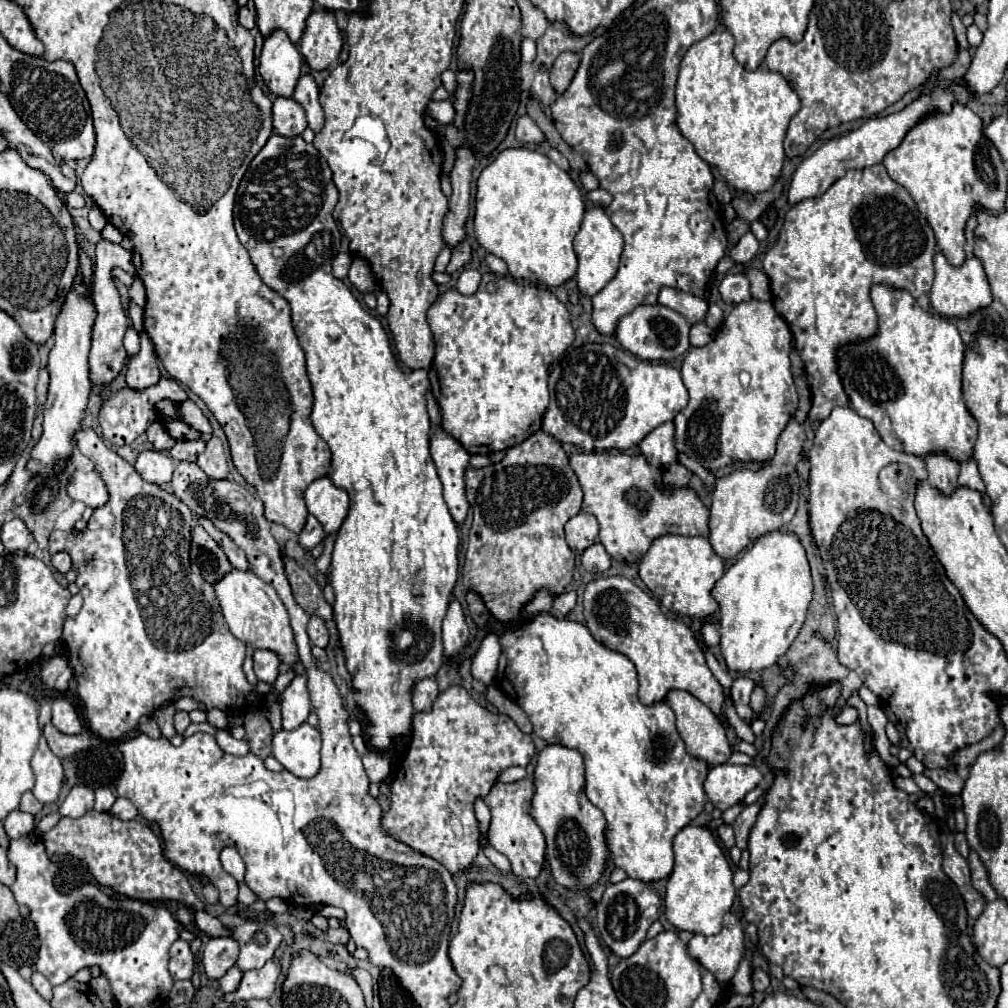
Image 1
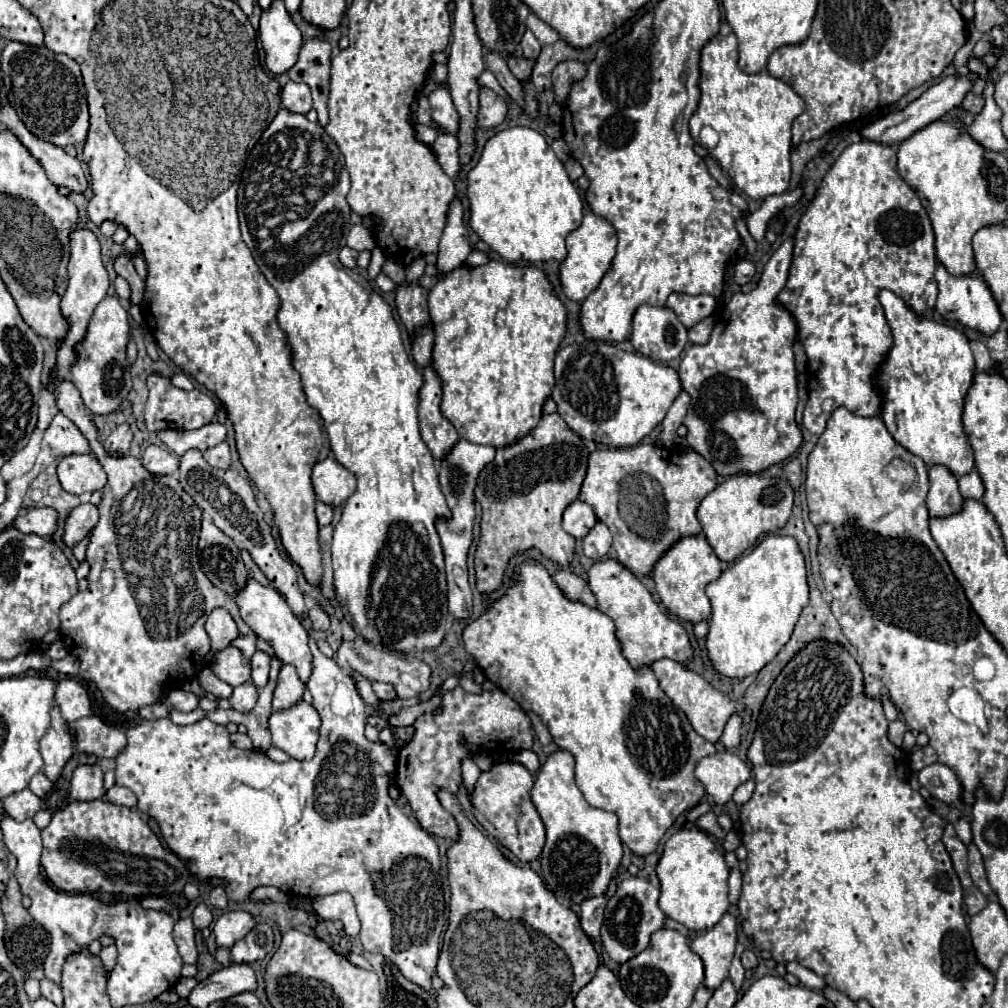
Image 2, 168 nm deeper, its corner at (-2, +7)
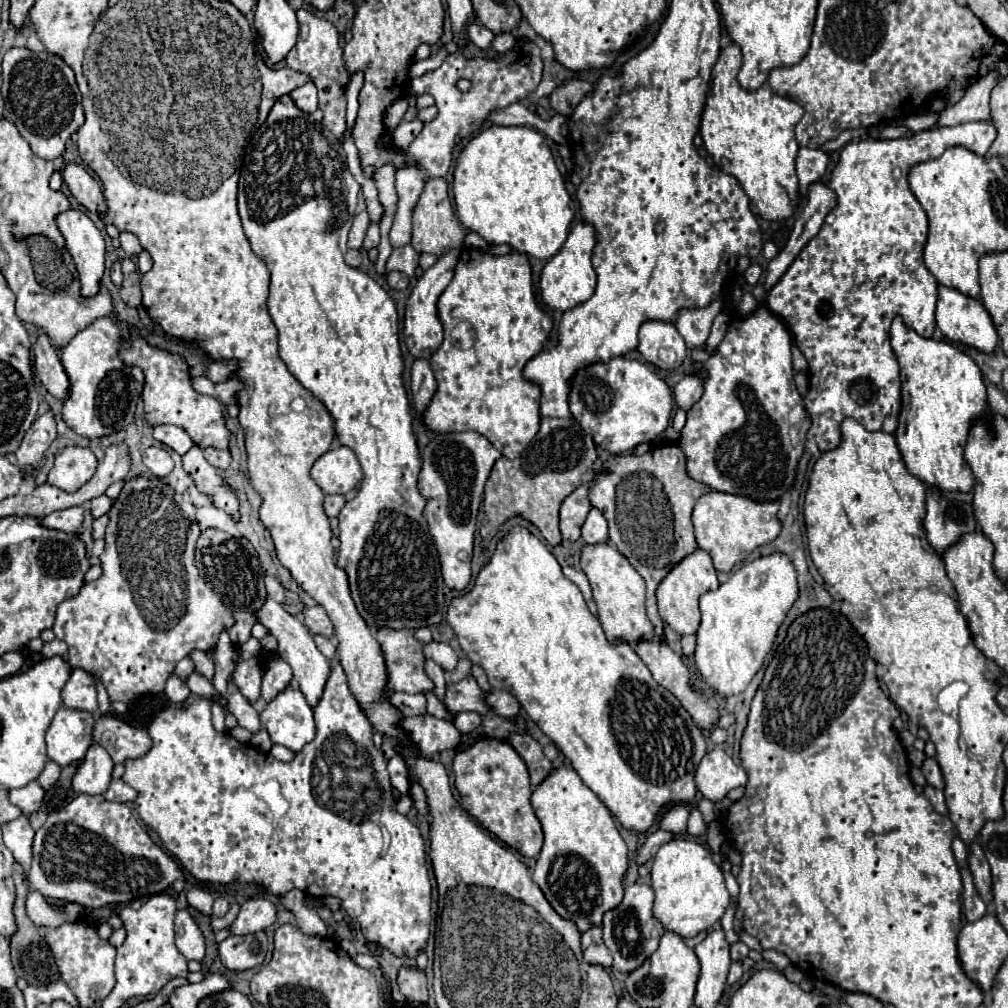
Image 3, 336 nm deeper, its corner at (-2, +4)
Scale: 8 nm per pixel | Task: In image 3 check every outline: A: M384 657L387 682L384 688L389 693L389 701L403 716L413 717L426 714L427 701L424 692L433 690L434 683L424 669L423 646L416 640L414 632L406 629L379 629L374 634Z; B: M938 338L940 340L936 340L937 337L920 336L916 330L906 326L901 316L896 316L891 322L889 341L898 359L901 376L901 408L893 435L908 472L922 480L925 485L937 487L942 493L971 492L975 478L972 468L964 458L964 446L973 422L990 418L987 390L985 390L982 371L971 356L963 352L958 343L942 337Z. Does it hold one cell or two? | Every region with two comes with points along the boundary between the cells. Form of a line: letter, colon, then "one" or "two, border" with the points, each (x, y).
A: two, border (389, 693), (396, 690), (408, 693), (423, 693)
B: one

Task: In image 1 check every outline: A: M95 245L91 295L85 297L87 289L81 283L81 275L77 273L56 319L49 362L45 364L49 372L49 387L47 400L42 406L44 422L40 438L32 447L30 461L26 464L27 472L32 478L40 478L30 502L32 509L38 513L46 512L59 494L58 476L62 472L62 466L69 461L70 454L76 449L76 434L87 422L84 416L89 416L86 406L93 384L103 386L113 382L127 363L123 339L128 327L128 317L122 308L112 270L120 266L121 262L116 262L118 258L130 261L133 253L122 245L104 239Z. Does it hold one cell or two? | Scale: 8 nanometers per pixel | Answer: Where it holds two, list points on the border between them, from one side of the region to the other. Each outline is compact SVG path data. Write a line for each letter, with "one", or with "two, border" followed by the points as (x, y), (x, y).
A: two, border (90, 296), (95, 310), (95, 317), (91, 325), (88, 367), (90, 380), (94, 383)

